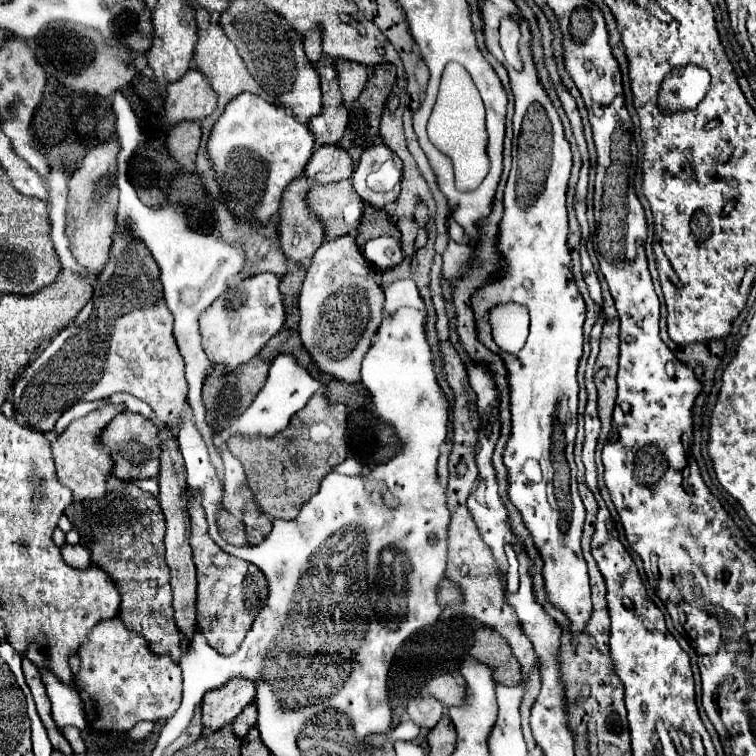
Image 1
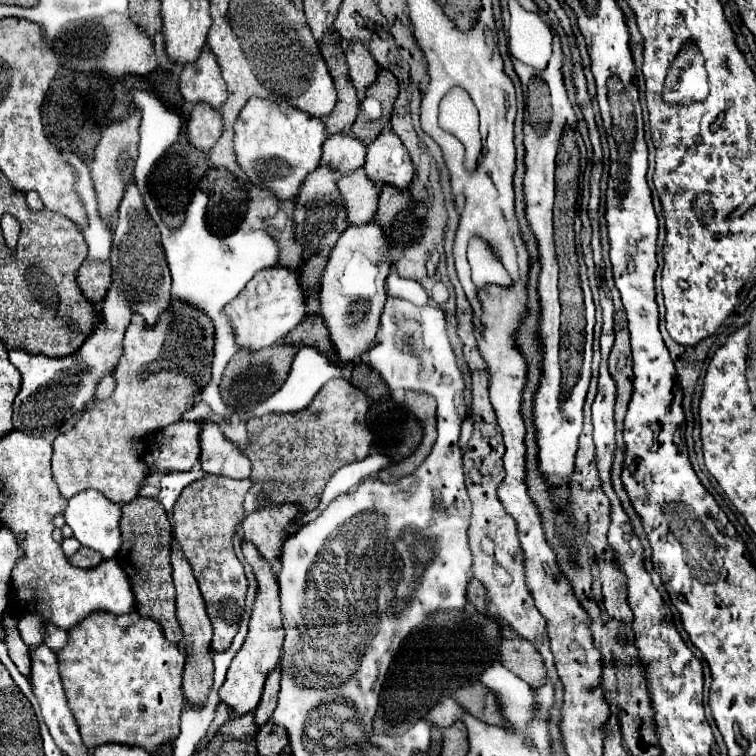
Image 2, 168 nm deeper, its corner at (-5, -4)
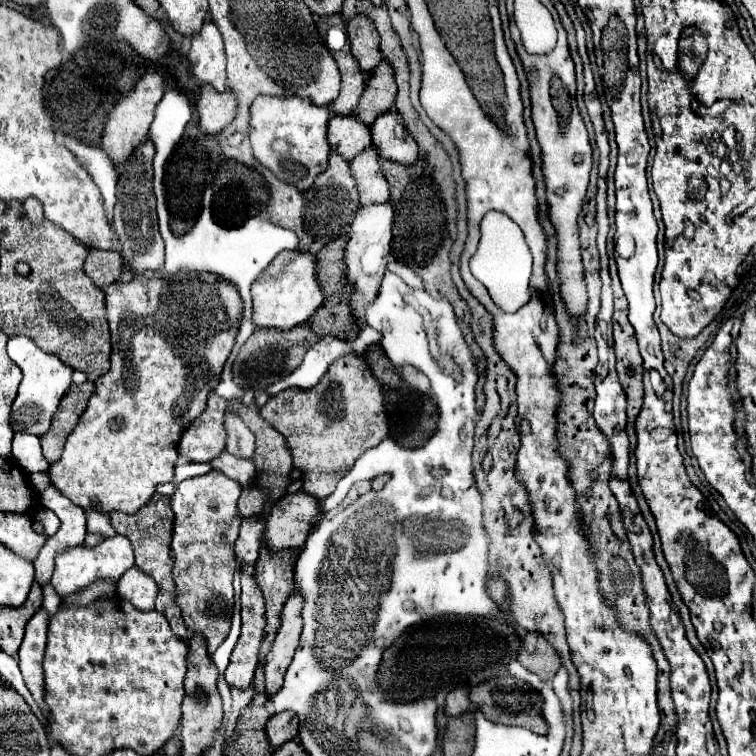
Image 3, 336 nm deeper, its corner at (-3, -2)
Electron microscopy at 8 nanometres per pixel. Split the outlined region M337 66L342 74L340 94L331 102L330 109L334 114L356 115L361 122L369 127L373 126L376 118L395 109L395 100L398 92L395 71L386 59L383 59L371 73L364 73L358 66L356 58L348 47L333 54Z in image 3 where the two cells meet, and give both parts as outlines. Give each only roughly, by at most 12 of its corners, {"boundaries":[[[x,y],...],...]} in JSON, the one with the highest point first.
{"boundaries":[[[348,47],[333,54],[342,74],[334,114],[355,115],[368,74]],[[383,59],[355,115],[369,127],[395,109],[395,71]]]}

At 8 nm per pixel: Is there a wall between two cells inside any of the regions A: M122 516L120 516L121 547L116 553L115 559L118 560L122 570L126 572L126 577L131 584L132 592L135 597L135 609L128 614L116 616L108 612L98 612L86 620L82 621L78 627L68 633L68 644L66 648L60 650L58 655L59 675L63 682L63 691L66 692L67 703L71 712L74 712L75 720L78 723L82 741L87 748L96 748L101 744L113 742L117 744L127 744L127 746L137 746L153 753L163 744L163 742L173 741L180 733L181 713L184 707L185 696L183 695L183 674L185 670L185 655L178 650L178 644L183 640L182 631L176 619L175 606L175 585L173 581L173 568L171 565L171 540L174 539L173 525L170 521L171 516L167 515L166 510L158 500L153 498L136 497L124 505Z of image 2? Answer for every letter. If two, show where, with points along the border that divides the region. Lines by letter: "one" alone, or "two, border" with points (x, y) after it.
A: two, border (134, 609), (141, 615), (152, 618), (160, 626), (161, 632), (177, 645)

